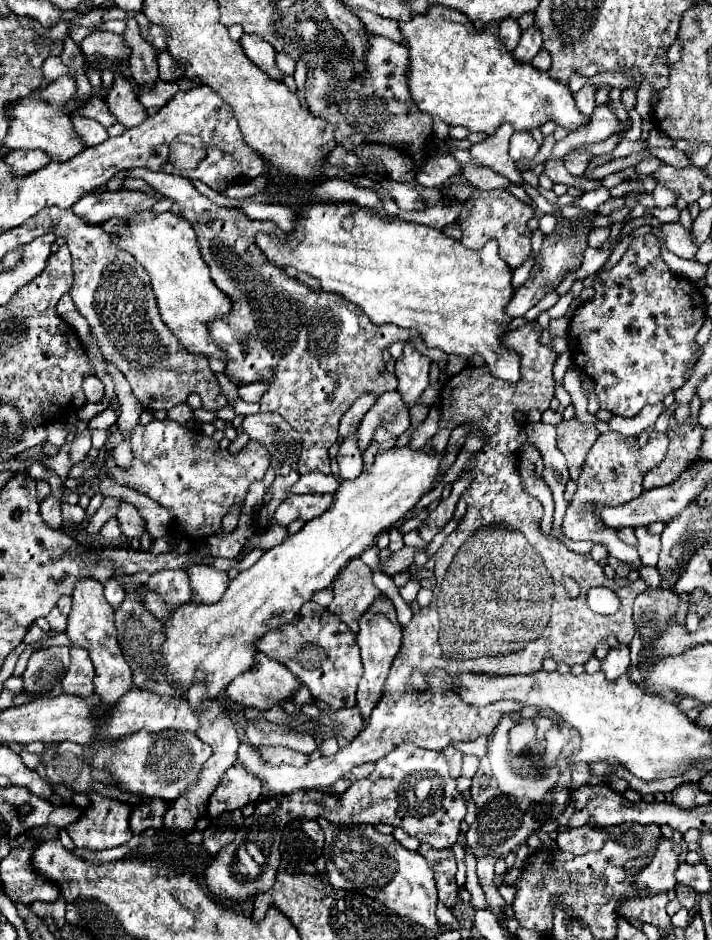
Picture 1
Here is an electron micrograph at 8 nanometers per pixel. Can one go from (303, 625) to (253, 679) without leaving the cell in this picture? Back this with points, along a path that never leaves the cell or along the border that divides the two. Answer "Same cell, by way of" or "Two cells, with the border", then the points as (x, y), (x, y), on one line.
Two cells, with the border (257, 651), (263, 652), (270, 658), (275, 658), (278, 662), (284, 663), (292, 671), (292, 674), (295, 674), (300, 679), (303, 687)

